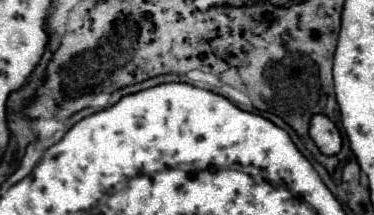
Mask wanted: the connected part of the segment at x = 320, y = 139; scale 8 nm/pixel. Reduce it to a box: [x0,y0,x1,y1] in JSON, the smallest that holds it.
[309,116,341,156]

